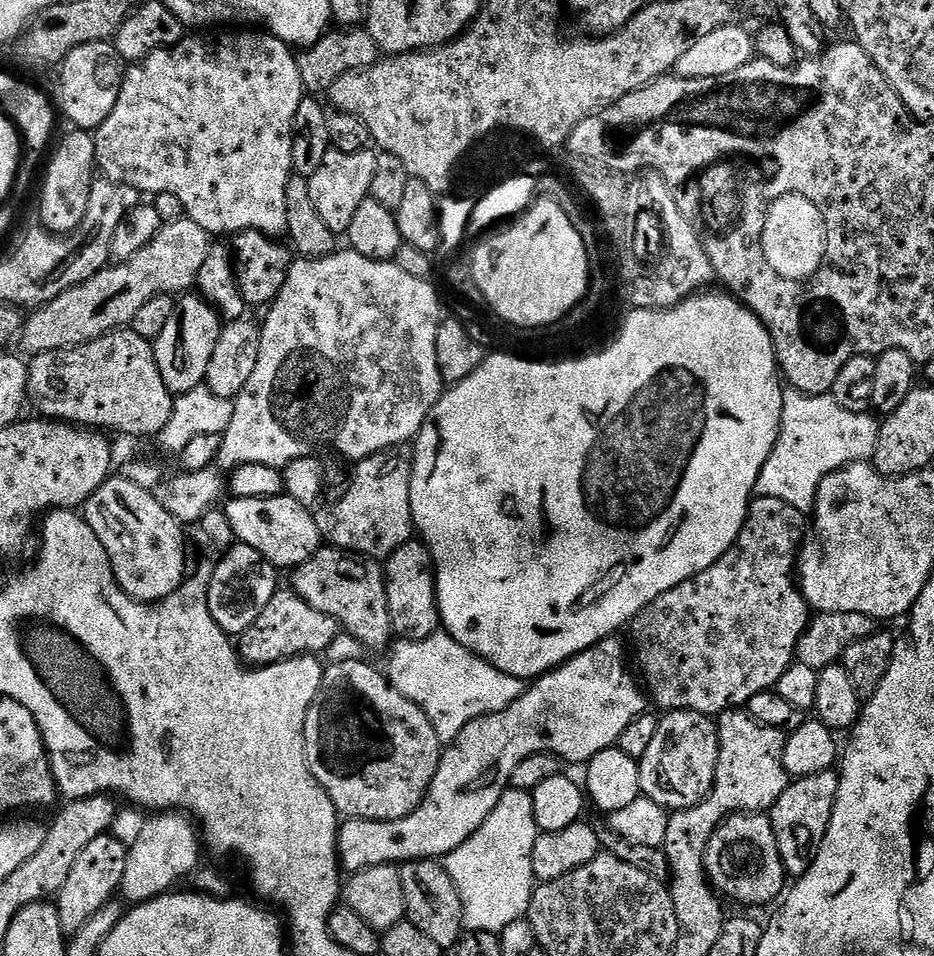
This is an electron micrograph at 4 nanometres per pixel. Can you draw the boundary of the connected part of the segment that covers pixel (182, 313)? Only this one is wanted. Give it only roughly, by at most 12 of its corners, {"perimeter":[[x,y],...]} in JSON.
{"perimeter":[[176,300],[154,341],[158,374],[181,396],[204,384],[220,313]]}

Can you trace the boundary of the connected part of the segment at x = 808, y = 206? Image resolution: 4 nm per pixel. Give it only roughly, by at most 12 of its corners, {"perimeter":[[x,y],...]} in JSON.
{"perimeter":[[796,194],[776,197],[762,230],[775,274],[817,273],[827,240],[819,210]]}

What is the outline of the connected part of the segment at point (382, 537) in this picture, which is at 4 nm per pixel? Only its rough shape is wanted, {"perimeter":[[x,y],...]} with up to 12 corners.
{"perimeter":[[404,450],[359,461],[316,529],[333,548],[388,556],[413,531]]}

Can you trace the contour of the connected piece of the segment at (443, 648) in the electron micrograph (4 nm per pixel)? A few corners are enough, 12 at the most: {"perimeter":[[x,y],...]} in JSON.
{"perimeter":[[438,630],[386,675],[441,745],[493,707],[496,669]]}

